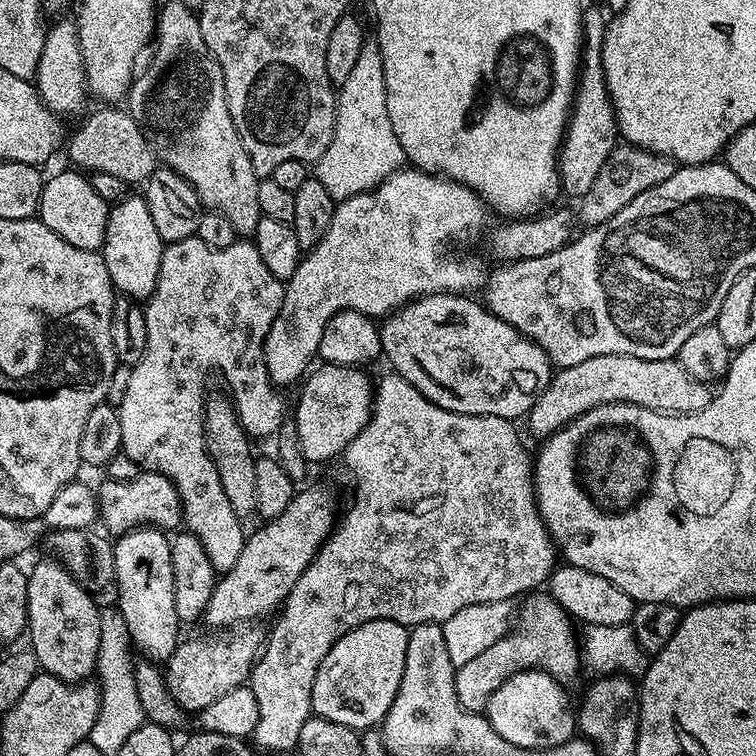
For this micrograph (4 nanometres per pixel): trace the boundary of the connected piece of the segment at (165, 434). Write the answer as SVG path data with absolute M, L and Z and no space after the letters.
M191 236L167 245L162 254L162 266L158 270L158 282L154 286L152 295L143 305L144 317L146 318L145 354L140 362L131 367L130 382L126 385L126 398L122 398L122 402L118 406L120 421L122 422L122 450L143 471L157 472L170 478L170 482L176 484L180 501L184 507L184 524L187 531L193 532L198 538L198 542L202 542L202 550L206 550L206 558L210 558L210 566L214 566L217 574L229 572L234 566L234 562L238 562L238 554L242 554L246 531L244 532L245 525L238 518L238 514L234 514L234 506L230 506L230 501L226 498L226 490L222 490L222 478L218 476L216 464L210 458L206 446L206 438L204 437L204 405L206 403L204 383L207 382L211 372L216 372L220 368L225 382L228 383L229 393L227 392L227 395L236 410L236 417L240 419L240 424L249 437L272 436L279 430L280 423L284 420L284 400L280 397L281 389L272 383L270 374L266 370L264 339L266 334L270 334L270 326L274 326L274 318L278 318L278 310L282 306L282 298L284 297L284 286L285 281L274 278L274 274L270 274L270 270L266 270L266 262L262 262L262 254L258 254L256 245L251 239L240 238L237 239L236 243L225 248L215 248L214 246L206 246L206 242L202 242L202 238Z

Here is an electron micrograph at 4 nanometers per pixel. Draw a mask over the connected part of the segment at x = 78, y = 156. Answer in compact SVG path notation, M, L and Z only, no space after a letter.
M100 106L97 112L90 112L87 113L88 121L72 137L67 137L66 150L68 148L68 160L72 163L69 165L88 174L115 174L129 186L147 180L156 171L158 161L156 153L152 151L152 144L133 116L120 106Z

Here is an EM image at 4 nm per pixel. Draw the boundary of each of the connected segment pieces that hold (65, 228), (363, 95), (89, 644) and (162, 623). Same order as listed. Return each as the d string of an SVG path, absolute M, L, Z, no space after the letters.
M68 171L72 172L60 172L45 179L38 219L50 226L58 238L66 238L70 246L78 246L78 250L103 249L110 205L94 191L91 179L83 171Z
M365 42L362 54L352 67L344 84L339 85L336 97L336 121L334 122L334 138L330 146L326 146L326 154L315 161L314 176L330 190L332 199L339 202L348 200L354 194L369 192L377 188L392 172L399 172L406 157L402 150L402 142L398 142L398 134L394 134L394 126L390 126L390 113L386 111L386 70L382 66L380 46L375 42Z
M48 558L45 564L36 564L28 572L28 631L27 639L32 639L30 650L38 658L41 669L49 672L54 678L65 680L76 686L87 681L95 673L100 641L100 613L96 608L93 593L87 592L75 580L64 565L55 559Z
M147 526L127 532L114 544L114 593L120 599L118 607L122 618L126 618L126 630L135 651L143 659L153 662L166 662L170 659L182 639L182 621L178 618L178 610L174 610L174 562L170 562L171 545L171 539L161 529Z

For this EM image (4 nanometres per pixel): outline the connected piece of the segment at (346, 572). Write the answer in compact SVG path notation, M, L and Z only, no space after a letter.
M387 374L374 388L372 413L366 422L366 426L350 442L348 449L342 454L344 468L352 479L352 505L348 513L339 517L338 523L333 527L327 544L306 566L304 573L298 578L298 582L290 590L285 598L278 615L275 617L276 625L272 633L267 633L262 644L262 651L256 657L256 663L252 666L250 687L254 698L258 698L258 726L254 733L255 747L264 752L292 752L298 742L298 734L302 734L302 726L306 726L312 711L312 691L314 690L314 678L318 674L318 666L326 654L350 630L362 626L366 622L375 620L393 620L405 626L413 624L439 624L454 618L458 610L466 610L466 606L478 606L482 602L502 602L503 600L515 601L516 596L523 597L541 586L547 585L553 569L558 564L558 549L552 542L552 535L548 533L548 527L544 525L544 519L540 517L540 508L536 505L536 486L534 483L534 456L524 449L520 436L516 433L517 425L506 418L494 418L493 416L471 416L470 414L458 414L450 410L442 410L442 406L432 404L406 378L395 374Z

